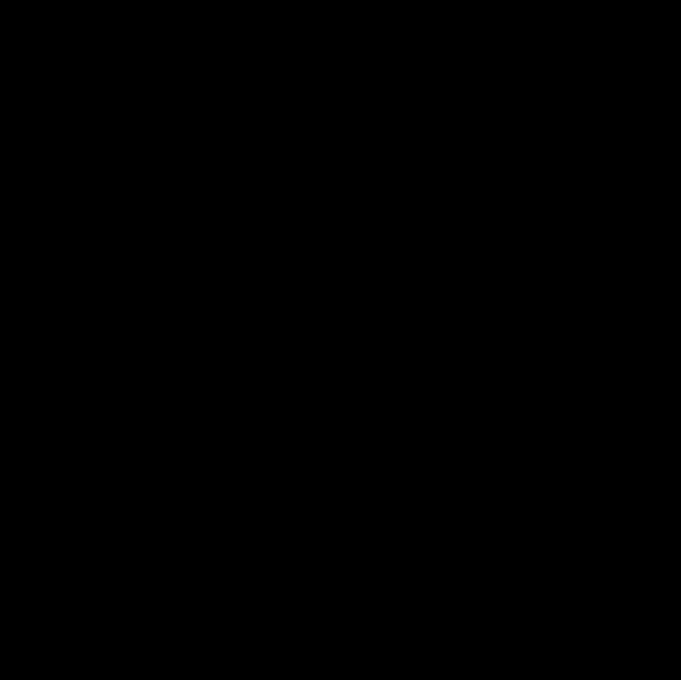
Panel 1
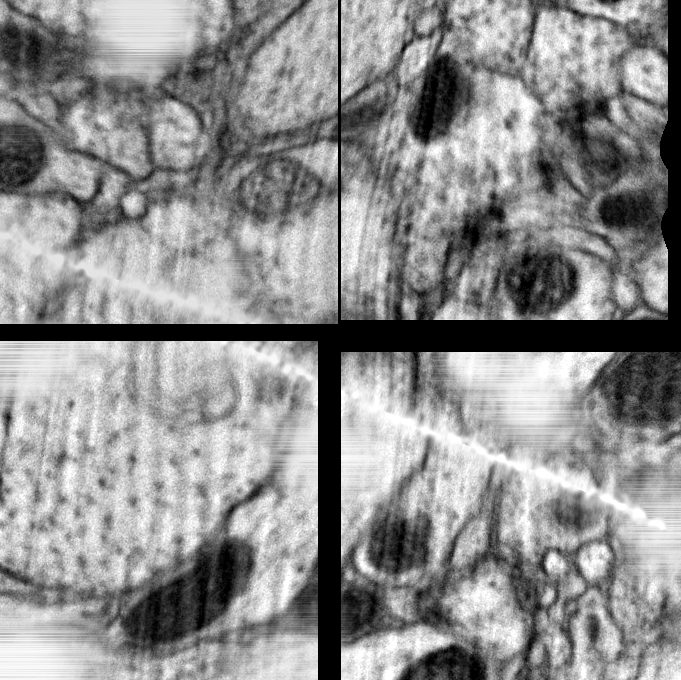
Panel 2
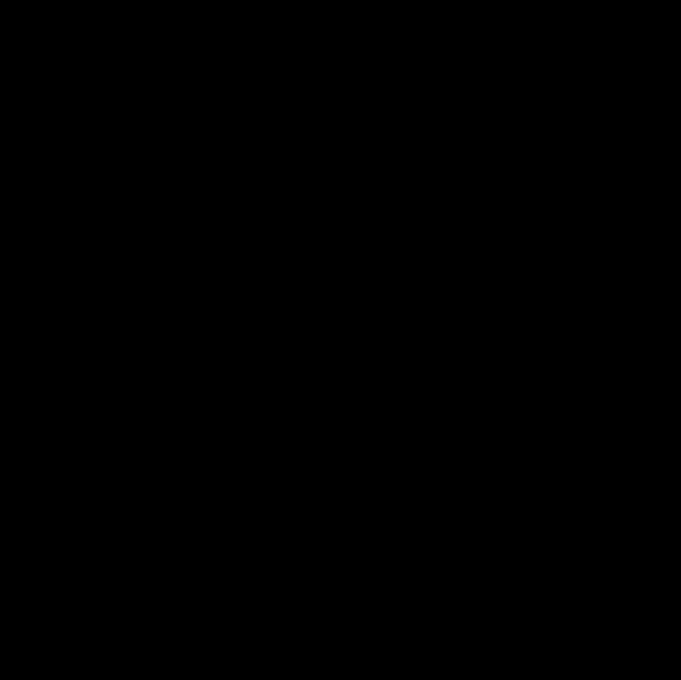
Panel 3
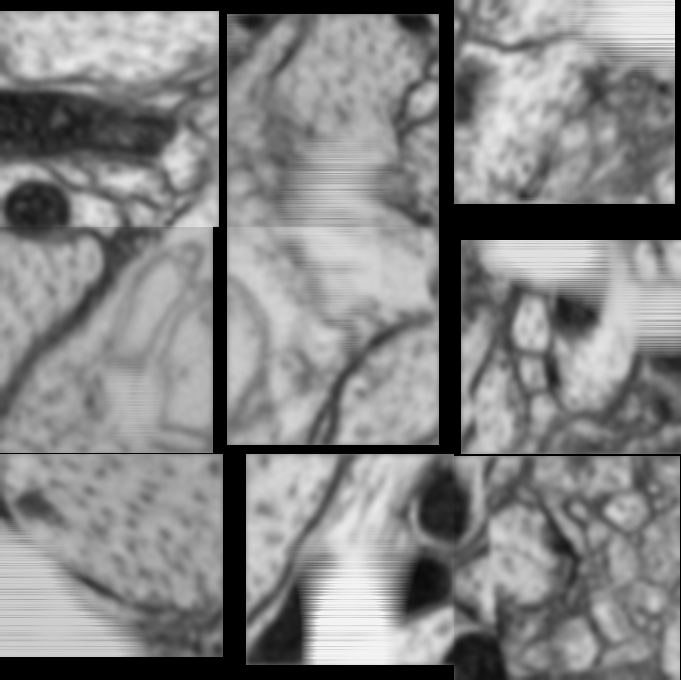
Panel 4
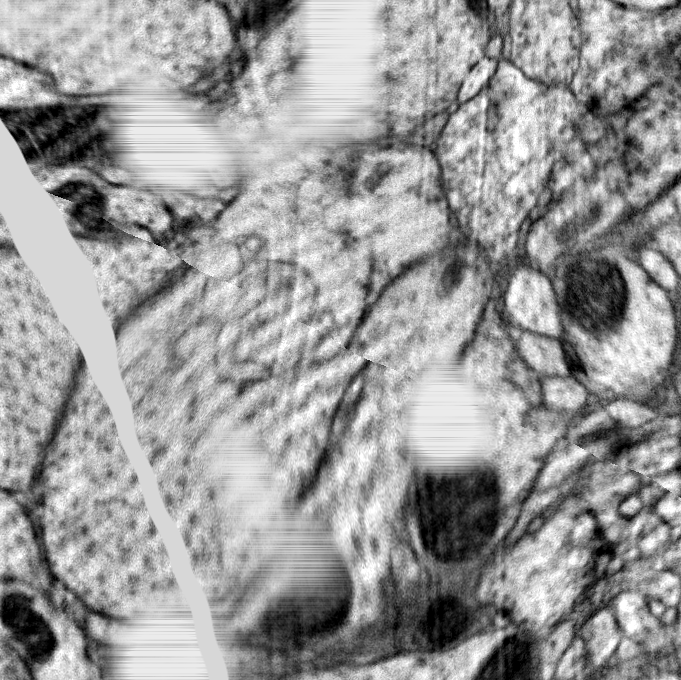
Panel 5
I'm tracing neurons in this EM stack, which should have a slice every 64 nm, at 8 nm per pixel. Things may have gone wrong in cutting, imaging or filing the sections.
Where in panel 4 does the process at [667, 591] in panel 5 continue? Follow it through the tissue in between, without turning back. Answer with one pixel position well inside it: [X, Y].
[649, 597]

